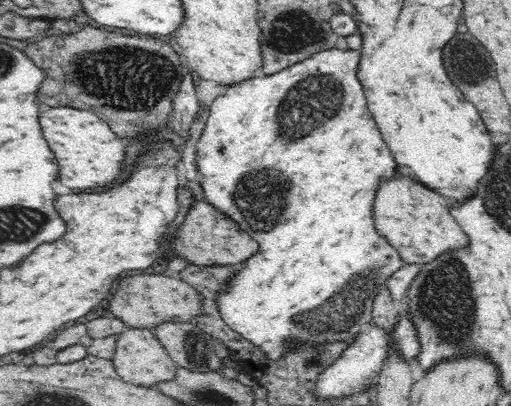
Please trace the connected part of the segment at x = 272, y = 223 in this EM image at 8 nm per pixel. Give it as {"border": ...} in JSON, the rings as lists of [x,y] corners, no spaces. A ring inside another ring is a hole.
{"border":[[[327,49],[321,51],[320,53],[315,53],[308,59],[296,62],[294,65],[291,65],[286,69],[282,69],[282,71],[279,71],[278,73],[273,73],[269,76],[262,76],[262,73],[258,73],[258,76],[255,76],[252,79],[228,86],[228,89],[223,91],[222,95],[218,95],[218,97],[214,99],[213,103],[208,107],[210,109],[210,115],[208,115],[207,122],[205,123],[205,129],[197,144],[197,153],[199,156],[197,166],[198,170],[204,176],[202,188],[206,199],[208,202],[212,203],[212,205],[216,205],[218,209],[222,209],[224,213],[228,213],[230,217],[234,217],[234,219],[236,219],[236,221],[242,225],[242,229],[244,229],[244,231],[248,231],[248,233],[252,233],[252,235],[256,237],[256,241],[260,243],[260,253],[254,257],[250,257],[250,259],[246,261],[246,265],[240,265],[240,273],[236,273],[236,281],[233,280],[231,285],[228,285],[228,293],[223,294],[219,298],[220,315],[223,317],[223,320],[226,322],[226,324],[228,324],[234,331],[238,332],[242,337],[248,339],[248,341],[254,343],[254,345],[260,346],[260,348],[266,352],[266,356],[268,356],[268,358],[272,358],[273,360],[279,358],[284,353],[285,349],[287,348],[285,345],[290,340],[304,341],[308,342],[308,344],[315,344],[318,342],[355,339],[360,334],[358,332],[360,327],[362,327],[364,323],[372,322],[372,307],[374,306],[373,302],[383,291],[382,289],[387,287],[388,279],[390,279],[390,277],[392,277],[392,275],[394,275],[398,269],[402,269],[403,267],[403,257],[398,253],[398,250],[396,250],[395,246],[388,241],[388,238],[380,234],[379,230],[376,228],[376,193],[379,193],[378,189],[382,187],[382,183],[384,183],[384,181],[390,181],[390,179],[396,178],[396,175],[398,175],[398,165],[396,165],[396,161],[392,159],[392,155],[390,155],[390,151],[388,151],[388,146],[384,145],[384,141],[382,141],[382,137],[380,137],[380,133],[378,133],[378,127],[376,127],[376,123],[374,123],[374,119],[372,119],[373,115],[370,115],[370,111],[368,111],[368,103],[366,103],[366,97],[364,97],[364,89],[362,89],[362,85],[360,85],[360,81],[358,81],[360,57],[360,50],[357,49]]]}

